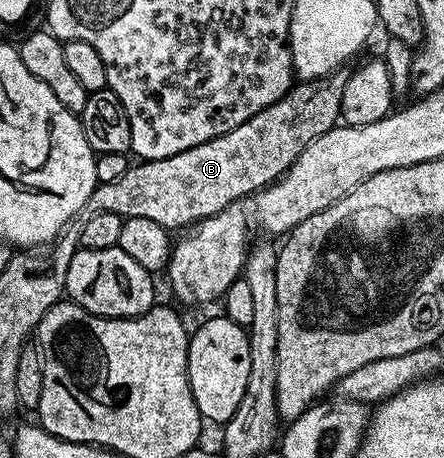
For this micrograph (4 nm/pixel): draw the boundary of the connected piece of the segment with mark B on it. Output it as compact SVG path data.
M339 69L322 79L295 82L290 92L280 97L280 101L268 105L268 109L260 109L260 113L256 113L256 117L248 117L244 125L236 125L236 129L212 141L204 141L204 145L184 149L184 153L176 153L163 159L135 162L126 170L124 177L116 177L116 181L99 183L94 188L94 192L81 209L81 218L91 219L96 217L96 213L116 213L123 219L148 217L148 221L156 221L167 229L186 226L189 228L191 225L201 223L202 220L220 213L237 199L245 199L247 195L253 195L262 188L270 186L275 179L281 179L296 161L296 157L300 157L300 153L304 153L304 149L312 145L316 137L339 126L342 119L342 98L349 79L350 71Z

